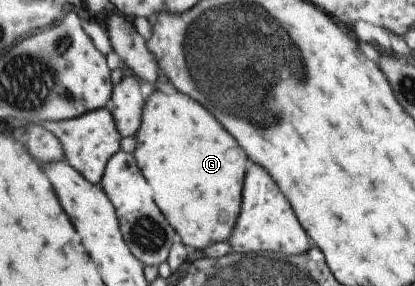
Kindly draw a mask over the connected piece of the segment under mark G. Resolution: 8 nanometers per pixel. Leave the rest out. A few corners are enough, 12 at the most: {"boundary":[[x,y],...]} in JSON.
{"boundary":[[184,92],[134,156],[183,244],[229,241],[252,161]]}

